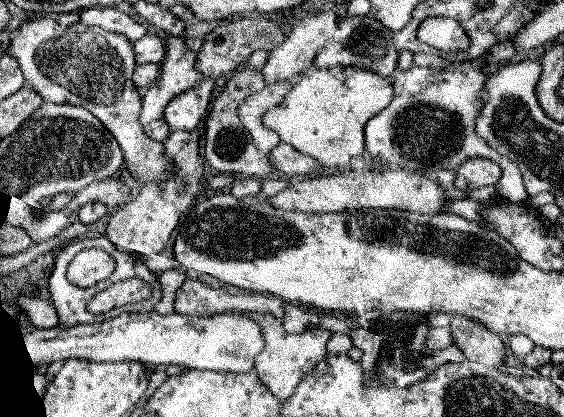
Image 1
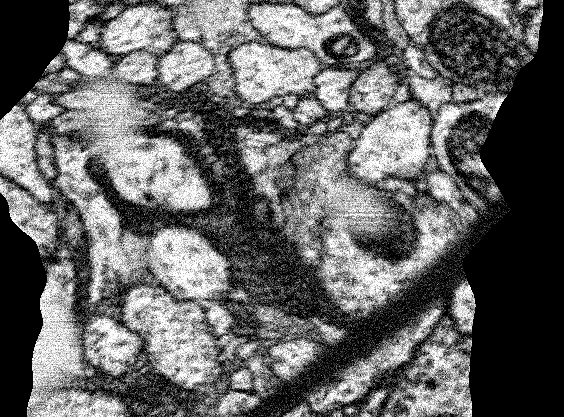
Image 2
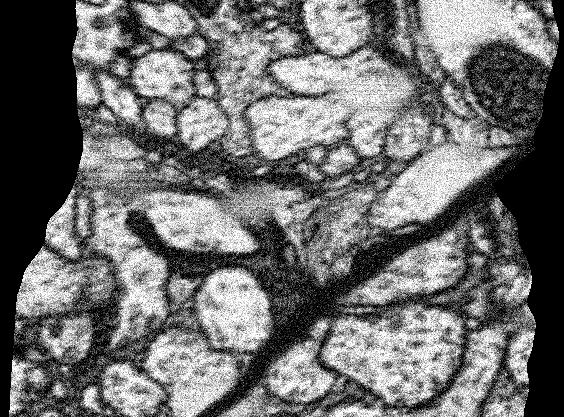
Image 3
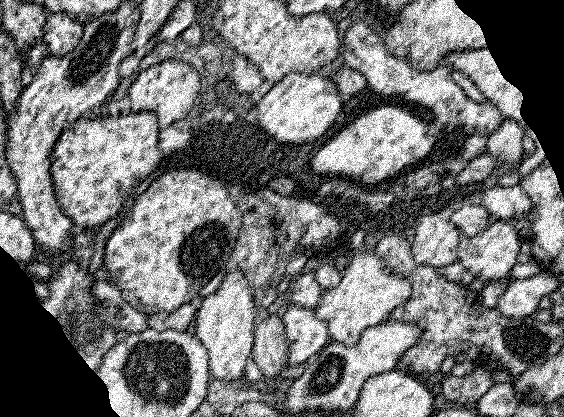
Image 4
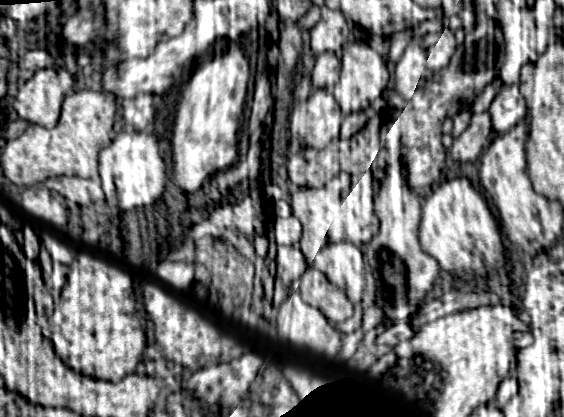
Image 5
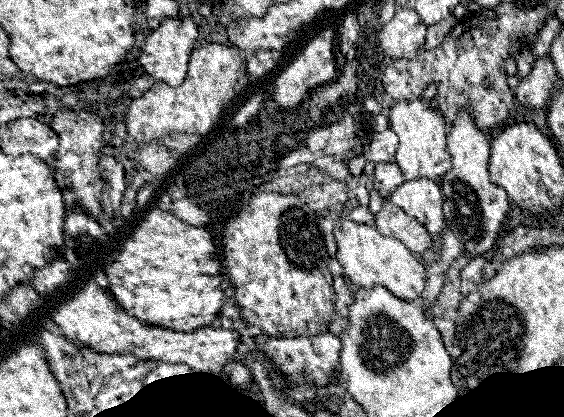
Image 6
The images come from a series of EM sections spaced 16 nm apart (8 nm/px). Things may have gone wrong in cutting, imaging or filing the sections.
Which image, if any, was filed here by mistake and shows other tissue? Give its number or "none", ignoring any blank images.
1

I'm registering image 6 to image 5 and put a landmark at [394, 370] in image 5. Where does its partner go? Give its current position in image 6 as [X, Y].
[481, 311]

